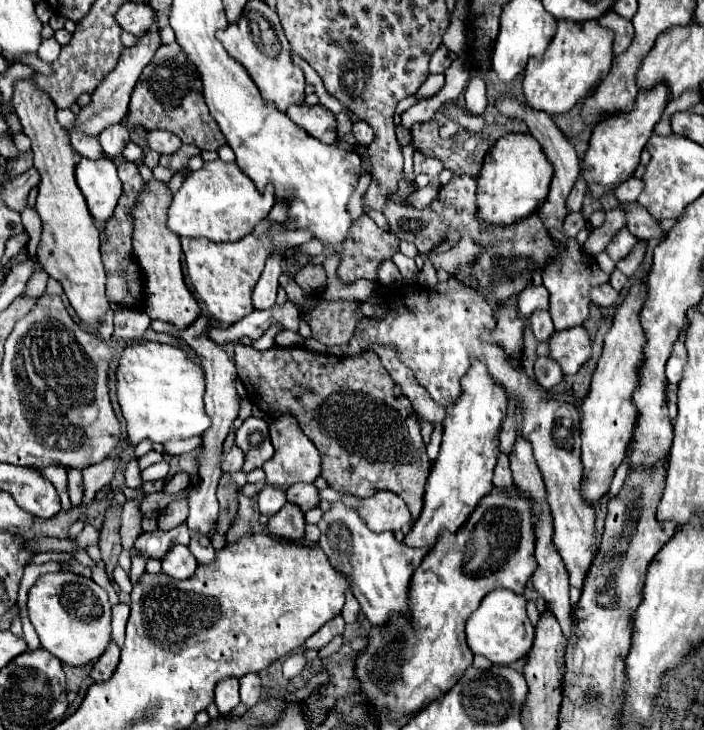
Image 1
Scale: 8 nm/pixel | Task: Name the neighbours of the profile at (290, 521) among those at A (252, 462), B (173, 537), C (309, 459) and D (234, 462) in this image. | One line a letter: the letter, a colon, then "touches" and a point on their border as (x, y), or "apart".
A: apart
B: apart
C: apart
D: apart

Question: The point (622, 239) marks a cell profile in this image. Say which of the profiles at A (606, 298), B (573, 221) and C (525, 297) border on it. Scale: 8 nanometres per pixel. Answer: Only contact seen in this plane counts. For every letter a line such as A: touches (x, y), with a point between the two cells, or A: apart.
A: apart
B: apart
C: apart

